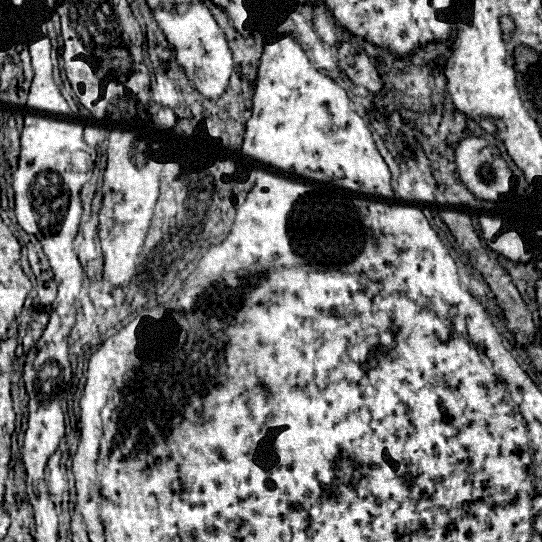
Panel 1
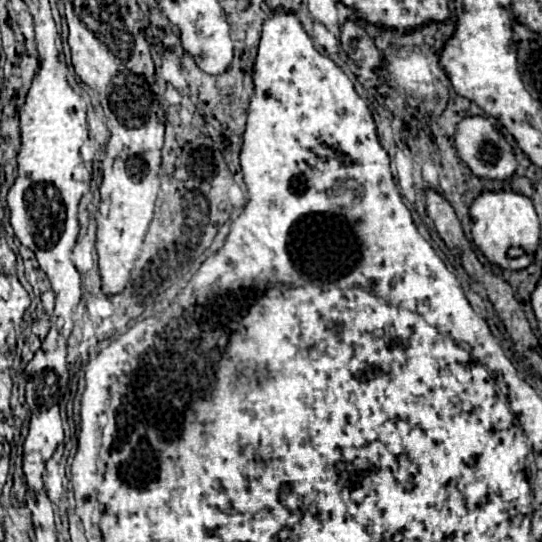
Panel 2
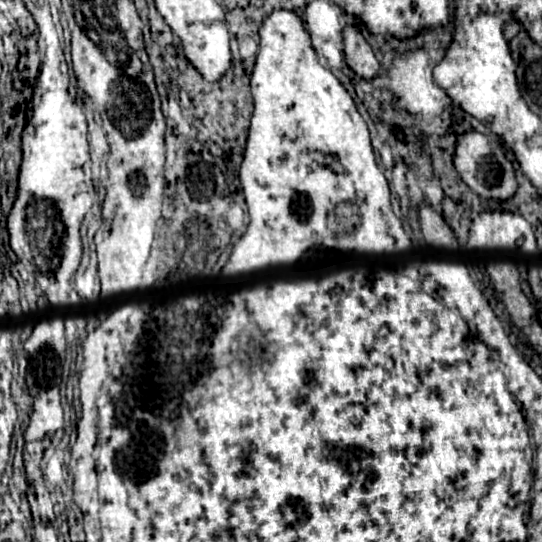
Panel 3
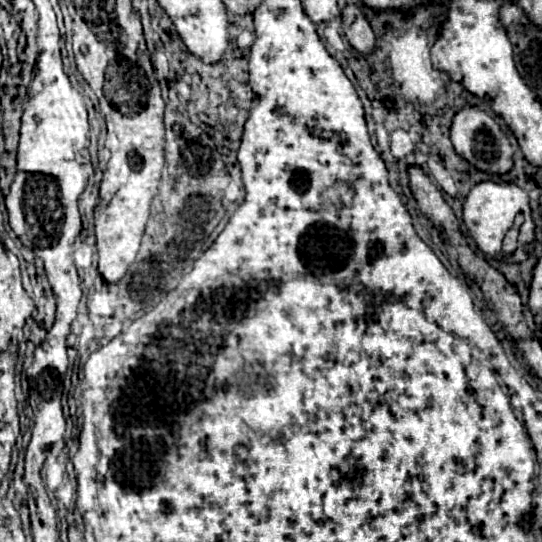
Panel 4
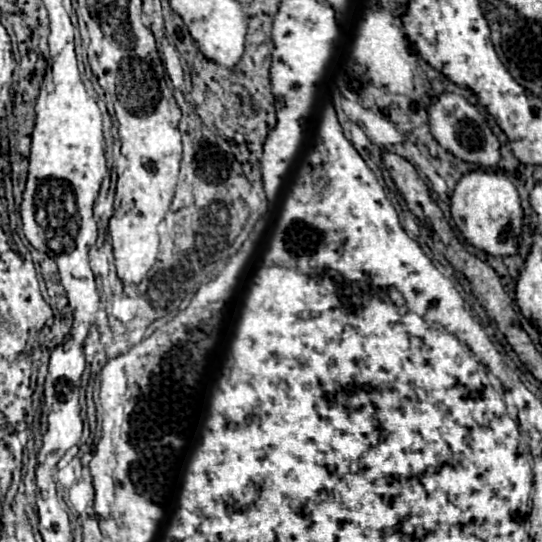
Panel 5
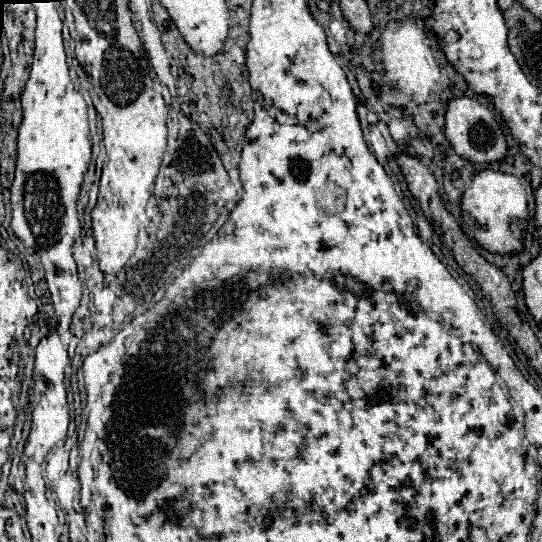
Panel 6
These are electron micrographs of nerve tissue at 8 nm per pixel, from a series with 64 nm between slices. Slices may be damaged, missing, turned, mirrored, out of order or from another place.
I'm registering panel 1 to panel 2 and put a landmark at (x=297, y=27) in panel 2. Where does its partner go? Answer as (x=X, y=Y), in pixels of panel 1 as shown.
(x=294, y=41)

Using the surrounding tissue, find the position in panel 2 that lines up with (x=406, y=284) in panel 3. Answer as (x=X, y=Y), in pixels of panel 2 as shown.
(x=408, y=315)

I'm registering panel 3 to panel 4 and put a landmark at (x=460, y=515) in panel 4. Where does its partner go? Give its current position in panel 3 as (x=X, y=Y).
(x=459, y=504)

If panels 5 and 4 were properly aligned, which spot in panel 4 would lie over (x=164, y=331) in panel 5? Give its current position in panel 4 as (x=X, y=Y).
(x=141, y=322)

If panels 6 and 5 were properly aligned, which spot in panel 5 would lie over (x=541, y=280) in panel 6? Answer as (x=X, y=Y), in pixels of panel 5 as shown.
(x=532, y=276)

